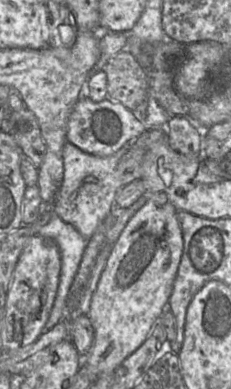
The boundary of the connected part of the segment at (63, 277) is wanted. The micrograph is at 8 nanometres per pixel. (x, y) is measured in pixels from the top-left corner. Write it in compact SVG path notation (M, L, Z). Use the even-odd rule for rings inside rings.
M53 209L51 219L39 229L37 234L54 241L61 255L59 286L52 311L44 327L44 332L48 332L59 322L69 318L66 301L88 240L74 226L64 222Z

